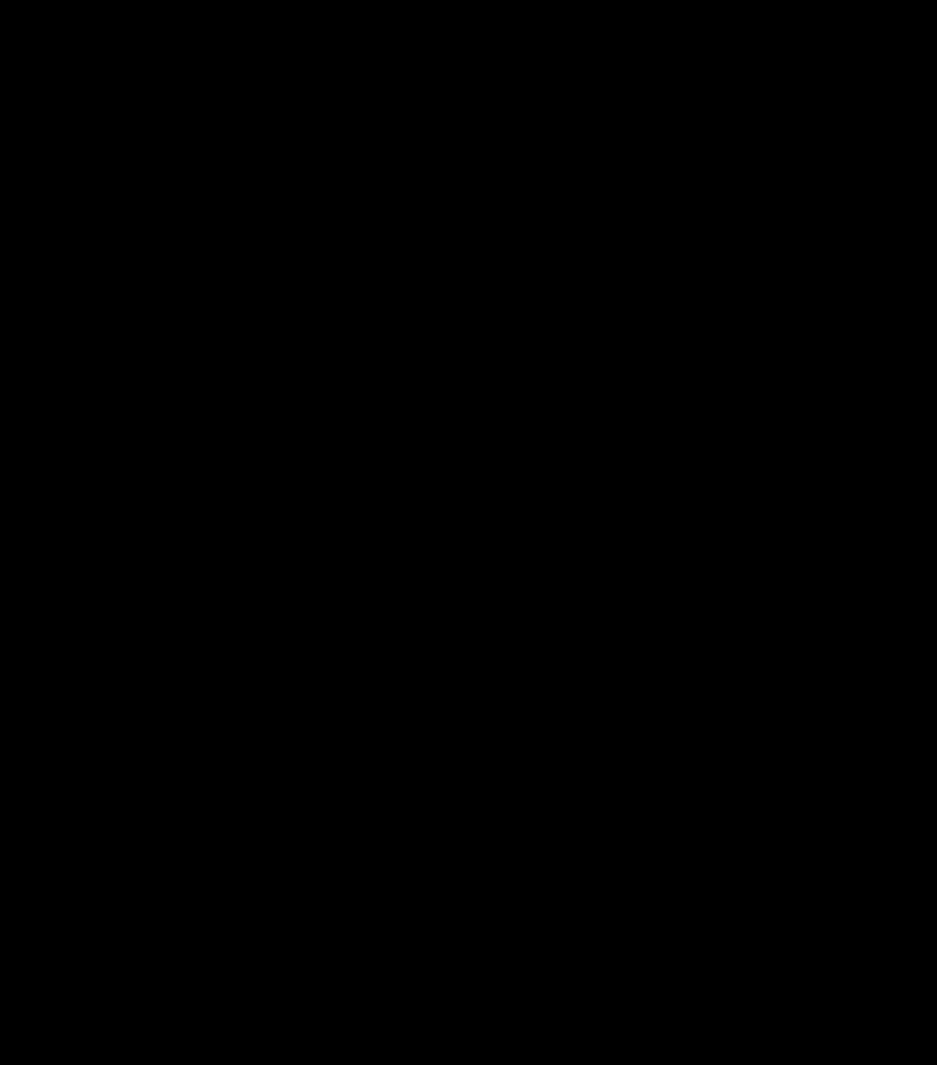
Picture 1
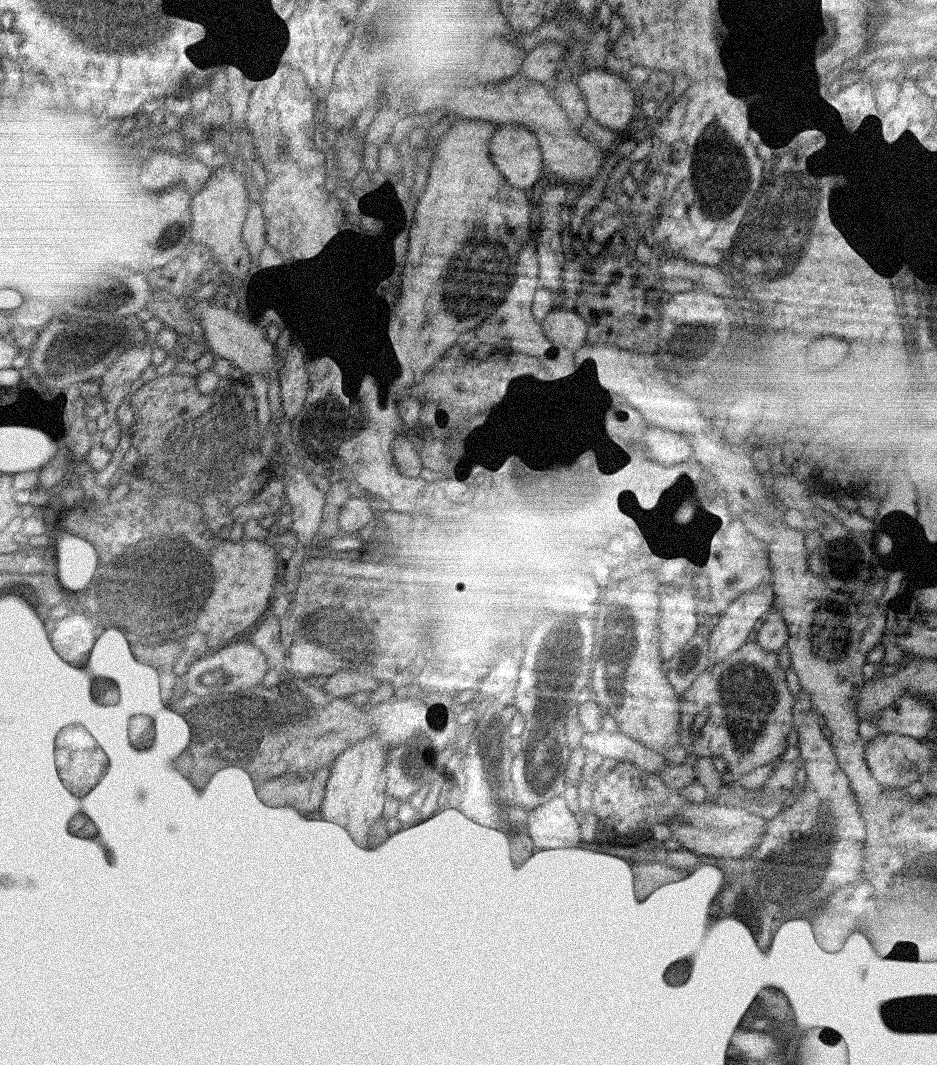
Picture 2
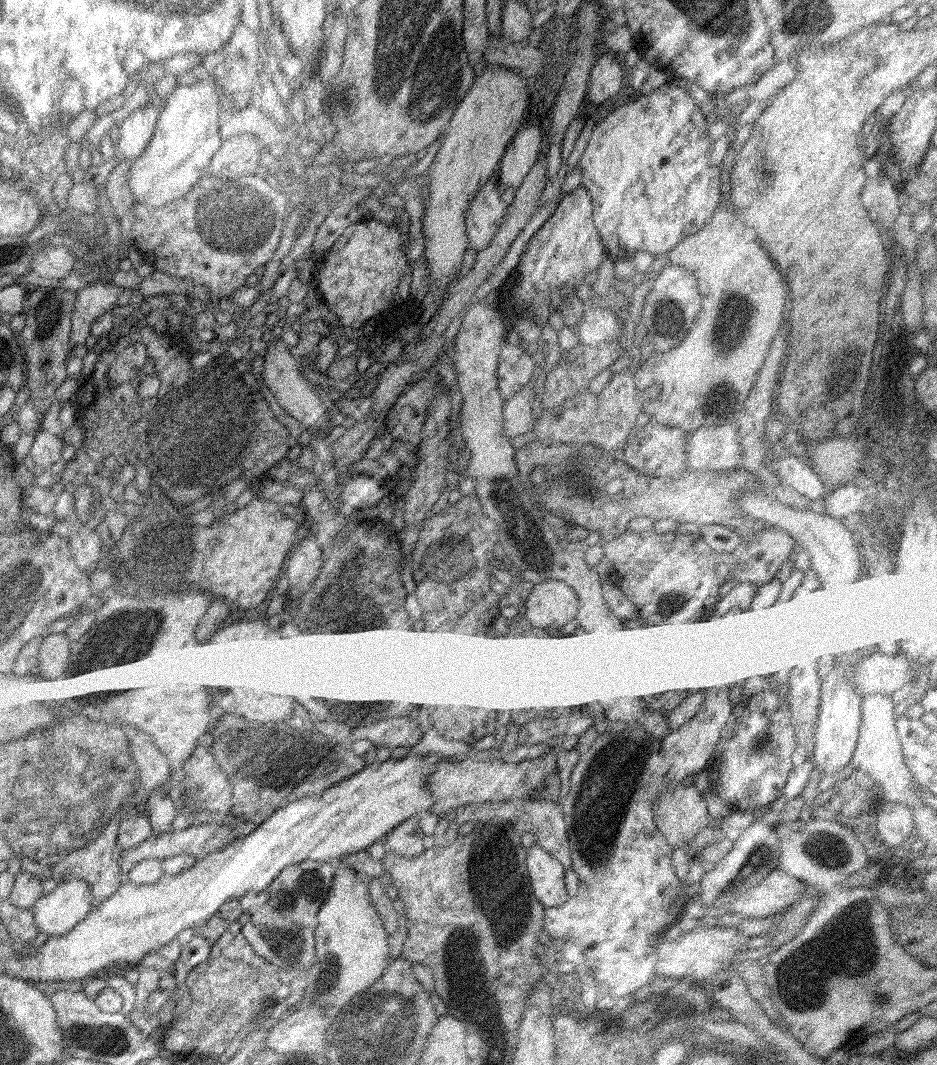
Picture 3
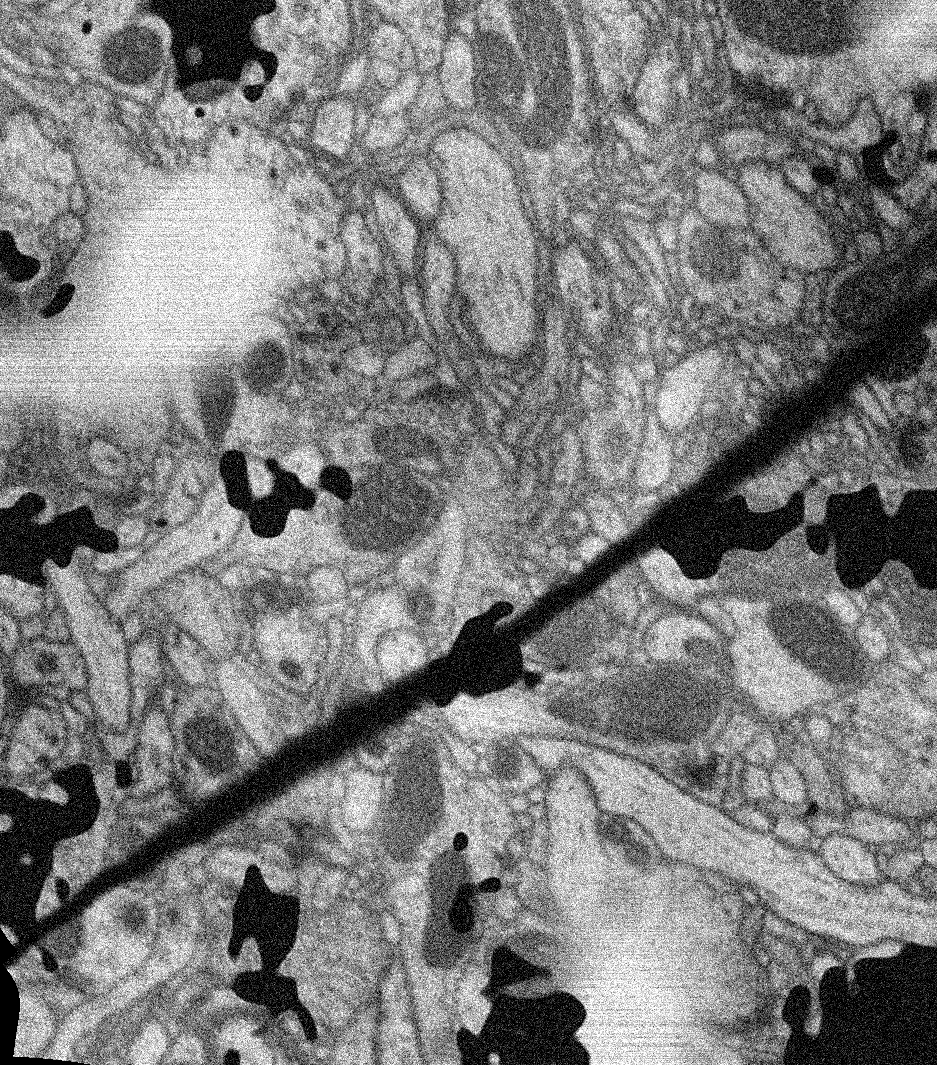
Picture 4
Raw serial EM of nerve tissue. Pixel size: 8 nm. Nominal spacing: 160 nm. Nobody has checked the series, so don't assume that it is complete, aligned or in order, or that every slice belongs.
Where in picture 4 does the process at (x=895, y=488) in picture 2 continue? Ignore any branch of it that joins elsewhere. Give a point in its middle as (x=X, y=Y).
(x=100, y=642)

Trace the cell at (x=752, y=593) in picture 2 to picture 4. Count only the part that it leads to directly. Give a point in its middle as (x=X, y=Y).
(x=245, y=702)

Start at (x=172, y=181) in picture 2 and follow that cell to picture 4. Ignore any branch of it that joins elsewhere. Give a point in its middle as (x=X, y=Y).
(x=800, y=175)

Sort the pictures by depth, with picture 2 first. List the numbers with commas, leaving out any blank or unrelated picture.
2, 4, 3

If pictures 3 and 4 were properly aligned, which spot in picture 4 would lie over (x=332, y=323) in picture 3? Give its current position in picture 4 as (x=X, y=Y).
(x=618, y=364)

